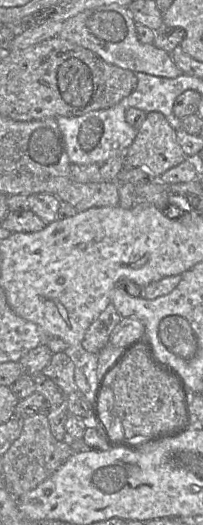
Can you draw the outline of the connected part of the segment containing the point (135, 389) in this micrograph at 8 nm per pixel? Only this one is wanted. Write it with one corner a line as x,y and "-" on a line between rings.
146,346
132,348
115,368
113,395
114,409
126,437
141,439
160,431
175,431
183,425
185,410
182,387
173,376
153,364

